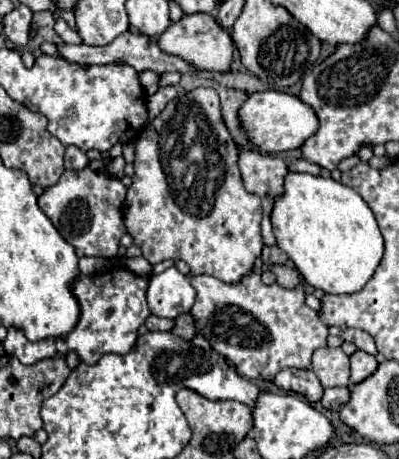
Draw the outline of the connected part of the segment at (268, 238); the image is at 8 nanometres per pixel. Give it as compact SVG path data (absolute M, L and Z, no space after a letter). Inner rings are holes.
M265 215L263 221L261 221L261 237L263 237L263 243L265 243L265 245L275 245L275 235L273 235L271 221L269 221L267 215Z

